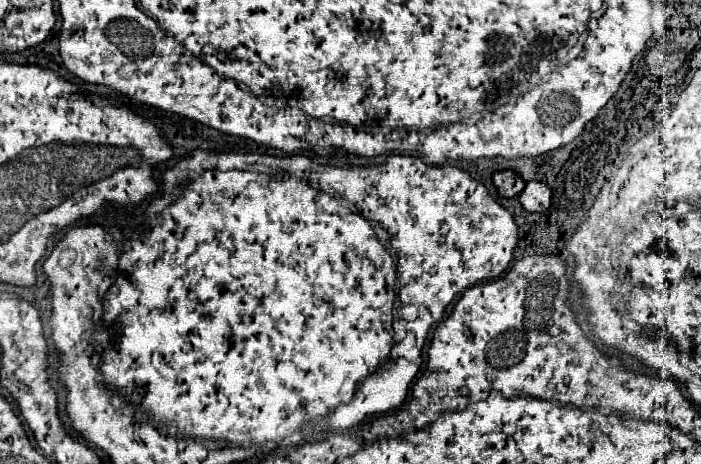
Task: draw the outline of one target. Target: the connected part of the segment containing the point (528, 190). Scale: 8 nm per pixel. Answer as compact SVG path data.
M531 180L519 194L519 202L527 212L545 212L551 204L551 188L543 182Z

